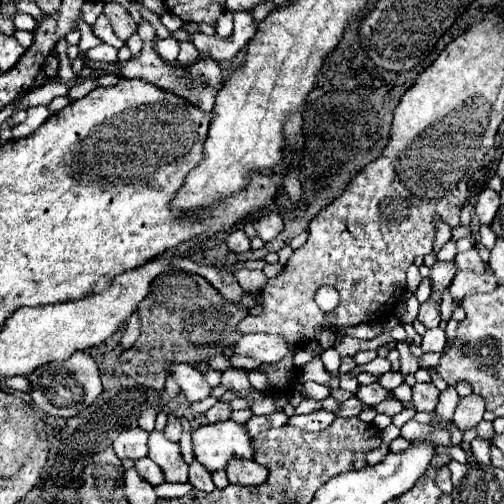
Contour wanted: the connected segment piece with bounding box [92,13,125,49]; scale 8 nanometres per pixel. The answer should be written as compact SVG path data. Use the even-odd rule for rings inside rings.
M100 14L92 26L92 31L96 37L102 42L111 45L117 49L125 45L125 42L120 40L115 34L110 24L110 21L104 14Z

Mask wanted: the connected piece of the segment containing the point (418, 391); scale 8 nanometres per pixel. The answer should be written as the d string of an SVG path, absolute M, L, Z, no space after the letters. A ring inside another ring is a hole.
M416 384L412 388L412 402L418 412L432 412L438 404L440 390L434 384Z

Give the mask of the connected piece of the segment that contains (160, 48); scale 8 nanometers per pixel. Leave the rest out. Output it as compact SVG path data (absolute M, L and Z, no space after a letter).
M164 38L164 40L158 40L158 42L156 42L156 52L158 52L158 56L160 56L164 62L168 62L168 64L176 62L178 50L180 50L180 48L178 48L178 40Z

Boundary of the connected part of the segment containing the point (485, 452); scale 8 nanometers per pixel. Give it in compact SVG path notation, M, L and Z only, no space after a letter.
M476 438L470 448L472 448L472 454L478 464L490 464L490 444L488 442Z

